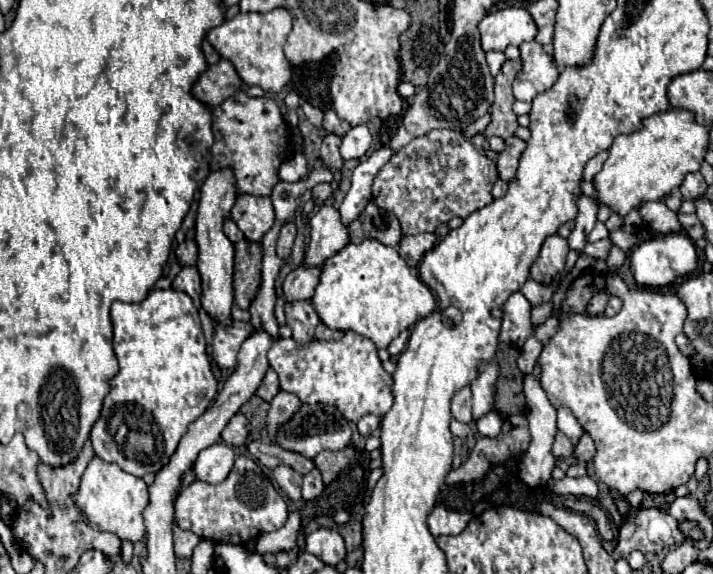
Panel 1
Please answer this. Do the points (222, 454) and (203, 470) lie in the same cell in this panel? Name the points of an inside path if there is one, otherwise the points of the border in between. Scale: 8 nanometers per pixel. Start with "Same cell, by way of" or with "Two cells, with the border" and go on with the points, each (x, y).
Same cell, by way of (209, 459)

